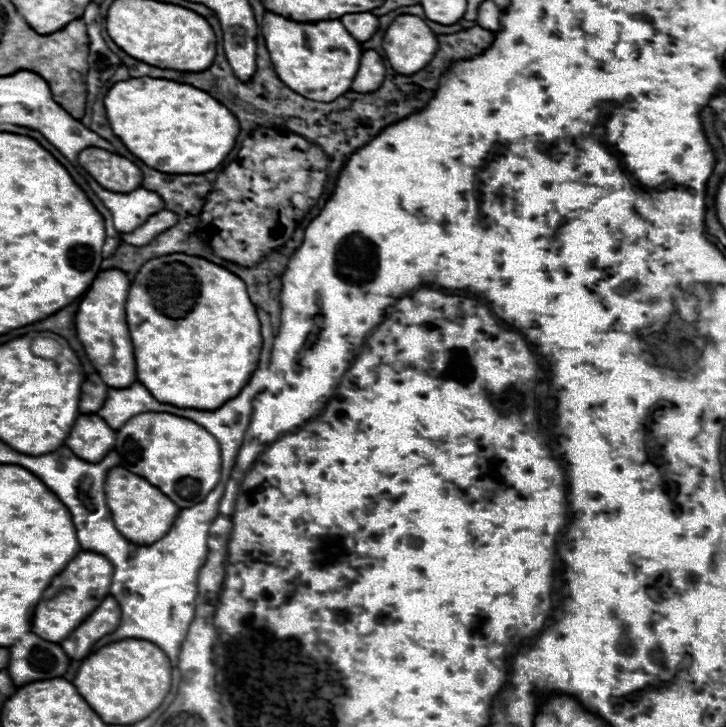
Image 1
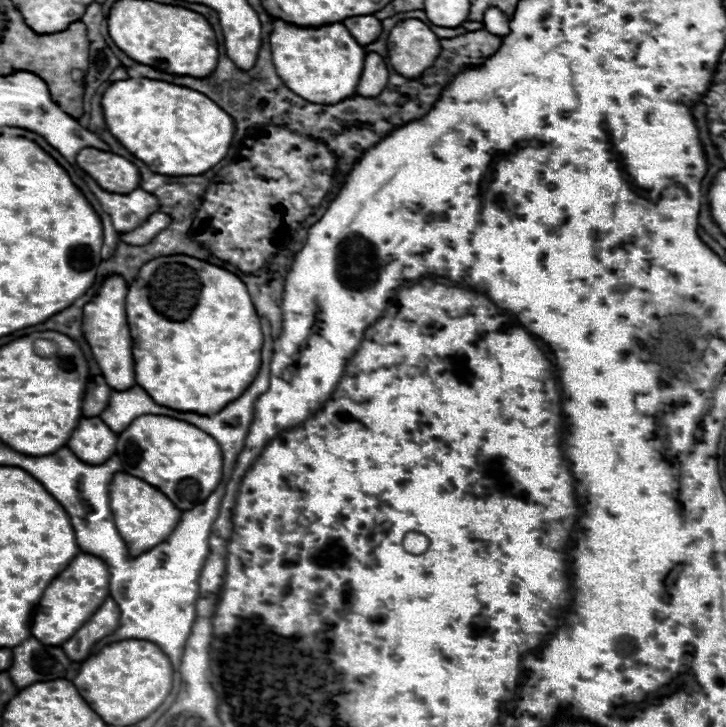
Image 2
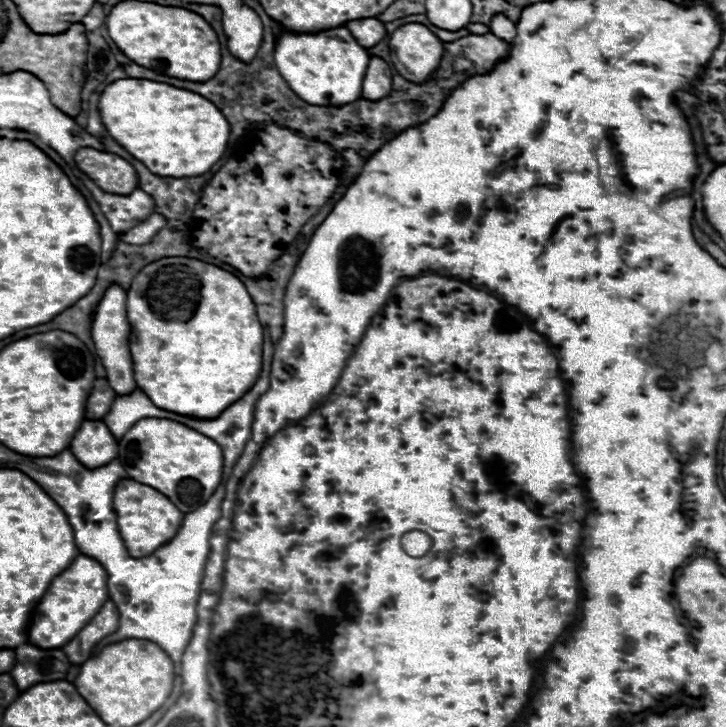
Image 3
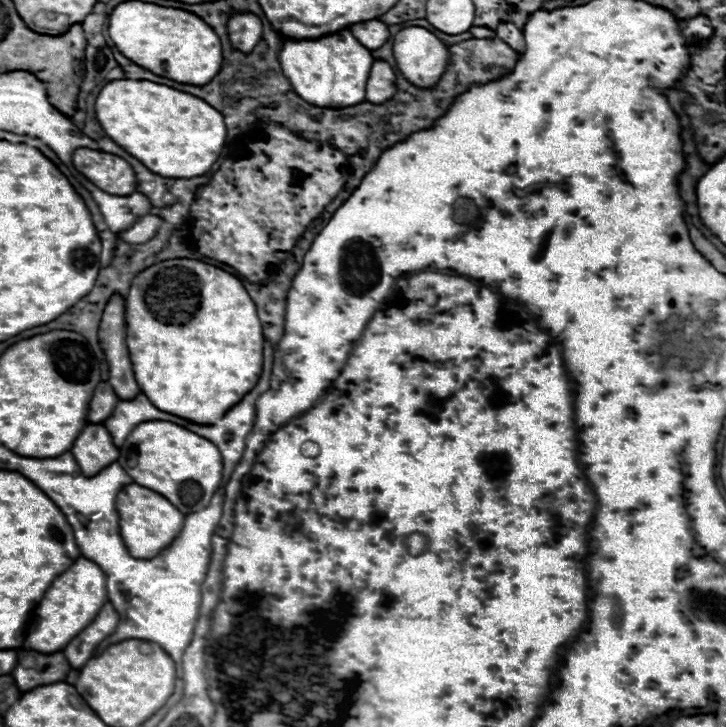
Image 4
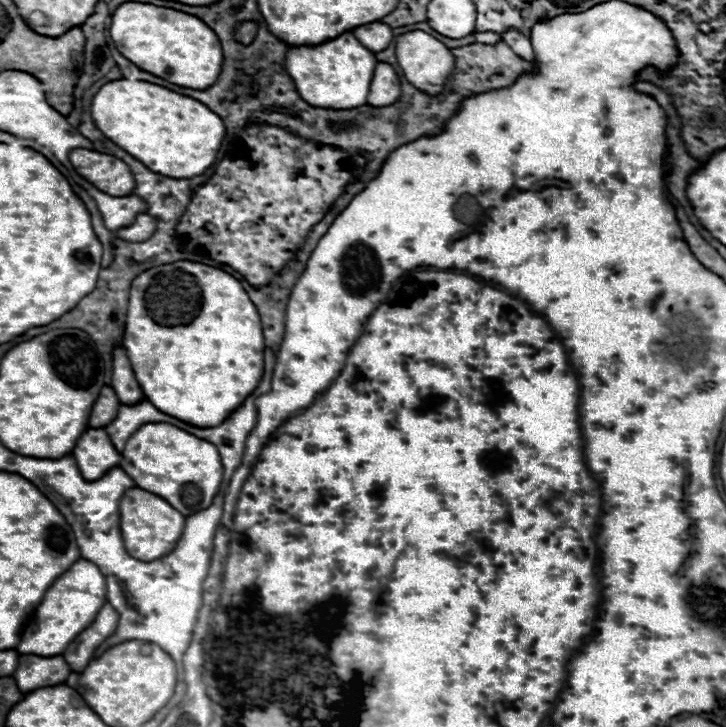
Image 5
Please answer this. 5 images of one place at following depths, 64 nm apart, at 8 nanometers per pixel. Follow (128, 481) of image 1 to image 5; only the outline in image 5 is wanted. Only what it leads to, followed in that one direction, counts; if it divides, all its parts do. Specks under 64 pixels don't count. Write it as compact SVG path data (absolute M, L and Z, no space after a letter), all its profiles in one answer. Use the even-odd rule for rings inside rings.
M130 488L120 498L120 530L122 540L128 550L128 554L136 560L156 560L172 550L172 546L178 542L182 530L184 530L184 514L180 514L176 508L168 506L164 498L158 498L156 494L140 488Z

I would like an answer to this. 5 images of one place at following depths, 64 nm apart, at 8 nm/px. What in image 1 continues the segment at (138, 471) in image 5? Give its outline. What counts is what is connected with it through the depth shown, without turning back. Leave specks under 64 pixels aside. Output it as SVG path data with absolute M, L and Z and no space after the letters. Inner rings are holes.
M166 412L138 414L128 420L128 426L116 430L114 450L120 454L120 464L126 470L146 478L180 508L202 502L220 480L220 448L216 438L200 424L182 416Z

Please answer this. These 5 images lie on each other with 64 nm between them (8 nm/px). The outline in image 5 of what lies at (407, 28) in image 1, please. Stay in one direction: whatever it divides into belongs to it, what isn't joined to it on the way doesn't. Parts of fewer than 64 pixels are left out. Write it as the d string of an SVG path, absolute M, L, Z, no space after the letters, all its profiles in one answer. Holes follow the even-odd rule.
M410 30L406 34L396 36L396 60L406 80L412 82L418 90L424 90L426 94L436 94L436 90L442 90L448 74L452 72L450 48L446 48L440 40L422 30Z

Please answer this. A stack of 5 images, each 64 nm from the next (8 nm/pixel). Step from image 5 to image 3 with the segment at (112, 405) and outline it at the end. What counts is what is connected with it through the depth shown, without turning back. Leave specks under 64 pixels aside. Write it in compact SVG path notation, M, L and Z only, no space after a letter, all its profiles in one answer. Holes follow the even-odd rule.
M98 378L94 382L94 388L92 388L88 402L86 402L86 418L88 420L102 420L108 414L114 398L116 398L116 392L108 386L106 378Z

